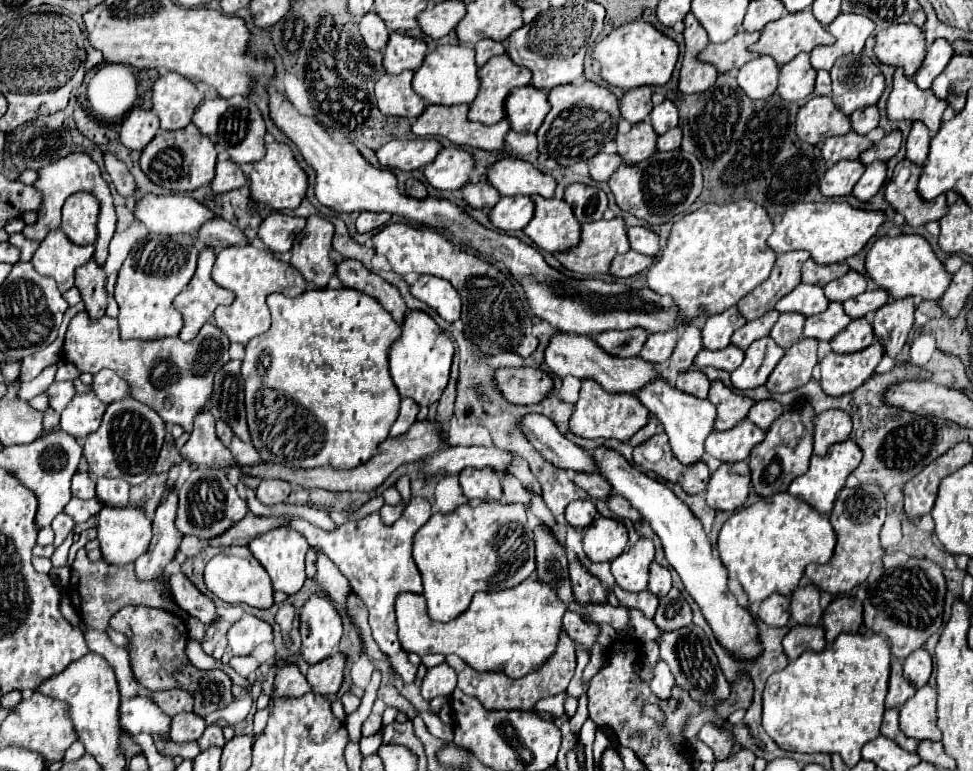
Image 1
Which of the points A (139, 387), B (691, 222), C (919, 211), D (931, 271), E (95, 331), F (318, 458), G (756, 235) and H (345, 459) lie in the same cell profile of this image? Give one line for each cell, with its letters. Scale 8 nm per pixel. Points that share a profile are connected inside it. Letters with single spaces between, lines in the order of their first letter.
A E
B G
C
D
F H

